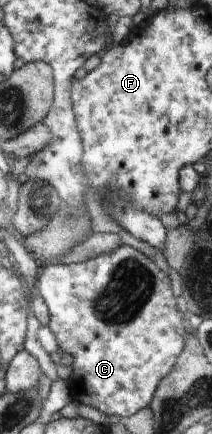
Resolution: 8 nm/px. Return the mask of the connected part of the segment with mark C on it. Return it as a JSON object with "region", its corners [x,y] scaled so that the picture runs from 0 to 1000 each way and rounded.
{"region":[[[566,562],[547,576],[509,581],[509,585],[472,585],[453,594],[425,594],[396,604],[349,608],[283,608],[217,613],[189,631],[189,641],[170,647],[160,677],[198,682],[217,705],[226,707],[231,742],[226,751],[264,779],[264,793],[292,813],[316,813],[344,825],[330,841],[340,848],[335,864],[307,876],[316,889],[335,896],[349,926],[392,933],[429,935],[453,945],[528,959],[538,954],[571,963],[627,961],[656,945],[703,935],[708,924],[736,912],[736,894],[830,839],[844,816],[877,806],[877,717],[892,698],[877,694],[877,682],[858,675],[858,666],[835,652],[835,638],[807,638],[783,631],[783,622],[764,622],[764,613],[745,613],[745,604],[726,604],[726,594],[708,594],[708,585],[675,585],[632,574],[613,565]]]}

